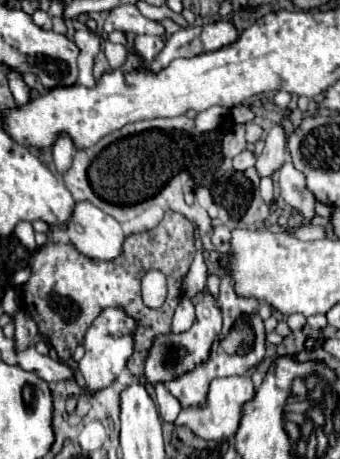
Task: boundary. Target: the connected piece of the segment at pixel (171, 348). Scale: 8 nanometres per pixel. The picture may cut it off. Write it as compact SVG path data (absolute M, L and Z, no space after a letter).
M206 292L202 296L202 300L196 304L196 322L192 324L190 330L182 332L182 334L172 334L168 332L166 336L156 336L154 344L148 352L146 358L146 380L154 386L154 384L168 384L170 380L176 380L178 376L182 376L182 372L190 372L190 368L196 368L198 364L206 362L210 358L210 350L212 344L216 340L216 336L222 330L222 316L220 310L214 302L214 298Z

